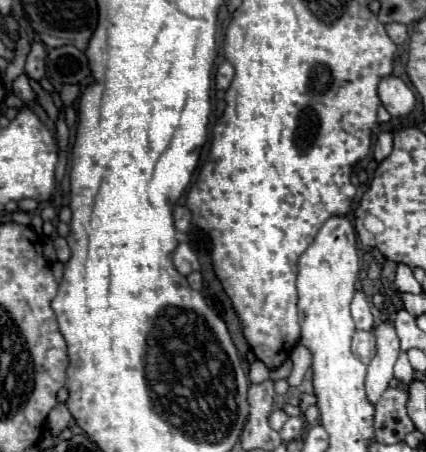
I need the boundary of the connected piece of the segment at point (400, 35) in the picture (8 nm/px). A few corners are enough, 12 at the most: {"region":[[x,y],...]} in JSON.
{"region":[[389,24],[389,36],[395,44],[407,40],[405,24]]}

